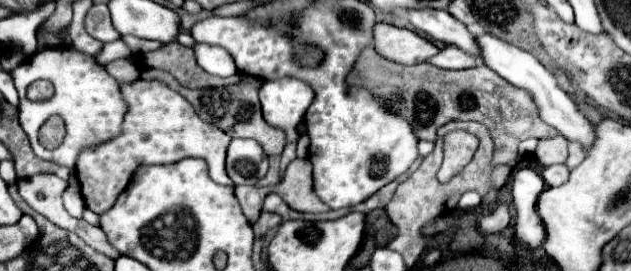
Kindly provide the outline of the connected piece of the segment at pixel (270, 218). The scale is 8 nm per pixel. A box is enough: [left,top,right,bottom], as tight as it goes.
[253,211,281,239]

